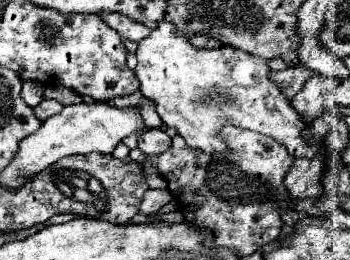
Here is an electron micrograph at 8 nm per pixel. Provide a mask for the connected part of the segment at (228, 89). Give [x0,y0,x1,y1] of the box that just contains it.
[134,21,318,157]

